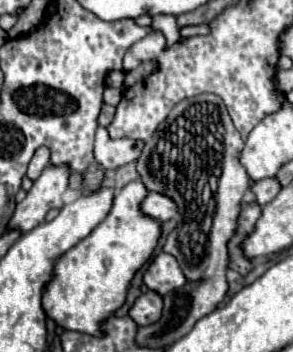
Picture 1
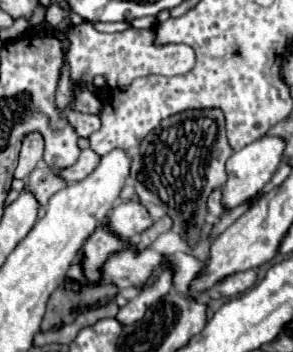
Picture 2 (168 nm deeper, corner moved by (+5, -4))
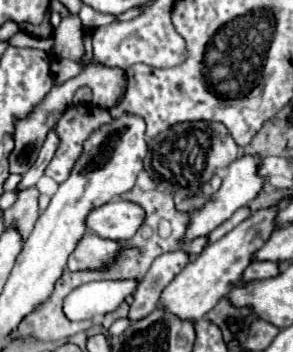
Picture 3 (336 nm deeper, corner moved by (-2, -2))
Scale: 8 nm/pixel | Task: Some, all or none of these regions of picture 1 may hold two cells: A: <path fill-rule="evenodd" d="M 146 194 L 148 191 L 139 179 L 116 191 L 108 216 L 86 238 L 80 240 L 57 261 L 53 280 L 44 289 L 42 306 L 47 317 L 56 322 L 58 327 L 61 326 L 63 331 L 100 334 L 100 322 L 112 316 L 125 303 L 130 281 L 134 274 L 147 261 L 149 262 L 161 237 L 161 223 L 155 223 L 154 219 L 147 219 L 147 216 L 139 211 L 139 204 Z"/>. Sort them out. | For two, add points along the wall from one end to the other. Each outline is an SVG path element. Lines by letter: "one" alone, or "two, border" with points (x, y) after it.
A: one

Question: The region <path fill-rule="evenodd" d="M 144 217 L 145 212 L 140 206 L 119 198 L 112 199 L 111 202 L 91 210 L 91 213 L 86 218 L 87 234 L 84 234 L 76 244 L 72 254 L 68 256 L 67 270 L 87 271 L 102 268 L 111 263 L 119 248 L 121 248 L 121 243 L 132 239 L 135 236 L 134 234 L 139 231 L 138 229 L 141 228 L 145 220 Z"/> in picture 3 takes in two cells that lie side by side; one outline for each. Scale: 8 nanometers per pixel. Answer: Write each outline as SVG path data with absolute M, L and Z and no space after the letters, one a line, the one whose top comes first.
M117 198L91 210L86 218L86 226L87 231L100 238L122 243L135 236L143 225L144 217L145 212L140 206Z
M90 233L84 234L72 254L68 256L67 270L89 270L105 267L113 261L115 255L121 248L121 243L115 240L106 240L100 236Z

